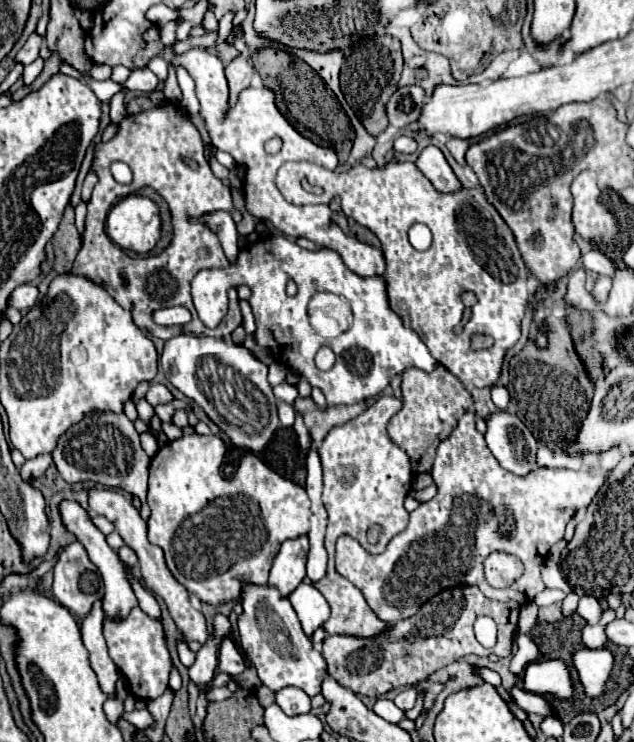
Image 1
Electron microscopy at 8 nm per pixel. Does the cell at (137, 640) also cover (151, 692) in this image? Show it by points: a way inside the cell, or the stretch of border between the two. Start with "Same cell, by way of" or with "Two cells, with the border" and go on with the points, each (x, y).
Same cell, by way of (144, 648)

